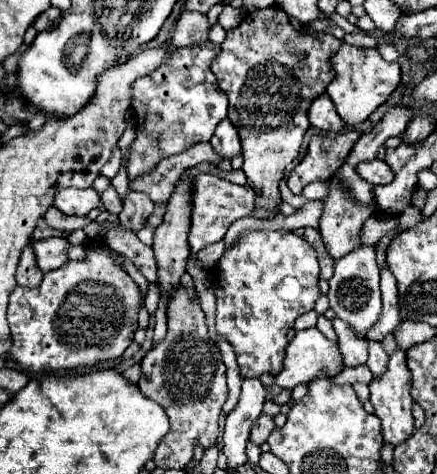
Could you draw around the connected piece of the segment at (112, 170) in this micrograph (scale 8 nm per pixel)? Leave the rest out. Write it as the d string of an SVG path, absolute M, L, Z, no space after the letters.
M115 147L113 157L103 165L103 169L99 171L99 175L103 175L103 177L111 179L111 177L117 173L117 169L119 169L119 159L121 159L121 151L119 151L119 147Z

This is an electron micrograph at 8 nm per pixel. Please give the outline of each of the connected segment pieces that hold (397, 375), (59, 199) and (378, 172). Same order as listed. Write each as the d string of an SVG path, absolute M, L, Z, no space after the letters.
M397 349L391 357L389 357L389 369L383 377L379 379L373 379L373 383L369 385L371 387L371 403L375 407L375 415L381 419L383 423L383 439L385 443L391 443L393 447L407 441L413 433L415 433L415 427L413 427L413 415L411 415L411 405L413 405L413 399L411 399L411 373L405 365L405 351L403 349Z
M89 187L89 189L61 189L55 193L53 207L57 207L63 215L87 215L91 209L95 209L101 203L101 195Z
M373 159L373 161L363 161L355 169L359 177L363 177L371 185L387 185L393 181L393 173L389 165L383 159Z

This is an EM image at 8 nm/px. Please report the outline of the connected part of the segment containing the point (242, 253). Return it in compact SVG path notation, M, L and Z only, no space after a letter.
M251 231L223 253L213 271L215 295L217 295L217 333L223 335L237 353L241 377L259 377L269 371L279 373L283 365L283 353L287 347L287 333L299 315L311 311L319 297L319 265L315 249L291 231Z

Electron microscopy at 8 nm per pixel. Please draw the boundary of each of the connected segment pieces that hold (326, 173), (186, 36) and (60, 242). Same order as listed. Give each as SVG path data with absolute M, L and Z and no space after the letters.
M349 131L337 137L313 135L309 141L307 155L303 161L291 171L287 179L287 187L299 195L305 185L313 181L327 181L347 159L353 145L361 137L359 131Z
M183 11L173 29L169 43L171 43L171 47L189 47L189 45L199 45L207 39L209 39L207 15Z
M61 237L33 241L31 247L33 247L35 259L37 259L37 267L43 273L59 269L67 261L67 247L69 247L69 243L65 239L61 239Z

